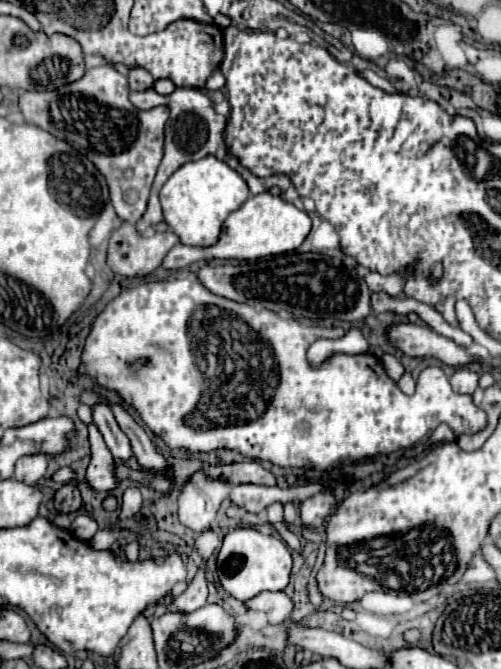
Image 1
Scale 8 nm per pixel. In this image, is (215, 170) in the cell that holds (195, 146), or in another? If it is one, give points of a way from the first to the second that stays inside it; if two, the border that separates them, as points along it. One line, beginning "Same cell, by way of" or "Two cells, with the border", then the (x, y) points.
Two cells, with the border (170, 178), (170, 175), (184, 165), (184, 163), (199, 161), (207, 156), (216, 156), (219, 160), (224, 160), (232, 169), (240, 173), (250, 190)

